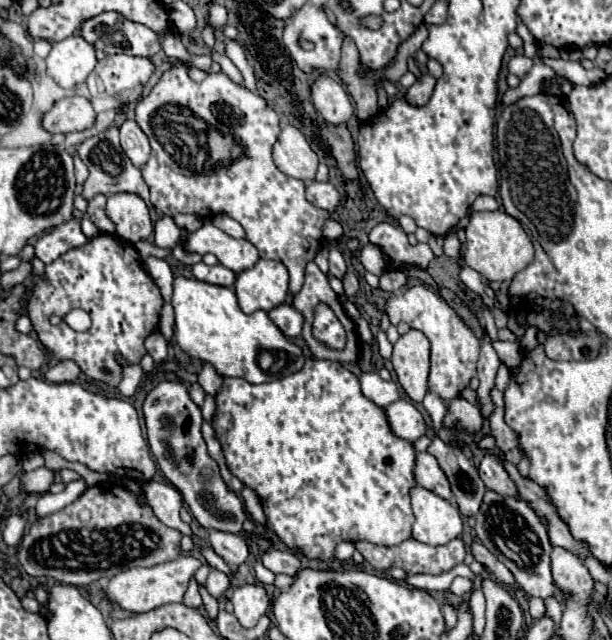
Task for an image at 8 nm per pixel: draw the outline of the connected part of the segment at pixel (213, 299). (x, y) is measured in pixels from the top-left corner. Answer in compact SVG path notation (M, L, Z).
M179 275L173 281L171 305L175 309L175 339L177 339L179 347L187 355L201 359L203 363L211 363L215 367L215 371L223 377L241 377L241 379L247 379L249 383L265 383L265 381L275 381L275 379L287 377L303 367L305 357L303 357L301 347L293 345L277 329L277 325L267 317L265 311L255 311L251 315L243 313L237 305L235 291L229 287L211 285L211 283L205 283L199 279L189 279L189 277Z

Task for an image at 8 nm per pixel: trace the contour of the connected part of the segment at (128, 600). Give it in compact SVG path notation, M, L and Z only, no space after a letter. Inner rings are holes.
M179 557L171 563L161 563L155 567L135 567L121 571L119 575L111 577L105 587L105 599L111 605L117 605L119 609L131 611L131 613L145 613L155 607L175 603L183 599L183 593L187 589L189 577L201 567L201 561L195 557Z

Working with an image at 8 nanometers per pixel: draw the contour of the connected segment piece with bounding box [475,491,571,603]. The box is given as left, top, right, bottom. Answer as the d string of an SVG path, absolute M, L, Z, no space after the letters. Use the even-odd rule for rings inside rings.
M487 491L483 505L477 513L477 525L475 533L479 541L515 575L515 581L521 585L521 589L531 597L557 597L557 601L565 603L571 599L567 591L555 587L553 575L551 575L551 543L547 535L547 527L543 521L535 515L535 511L517 497L505 497L495 491Z

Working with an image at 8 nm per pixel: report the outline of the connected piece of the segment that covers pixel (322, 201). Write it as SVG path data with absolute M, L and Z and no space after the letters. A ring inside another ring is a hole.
M311 181L307 185L307 199L309 199L311 205L333 213L337 209L339 201L341 201L341 195L329 181L327 183L313 183Z

